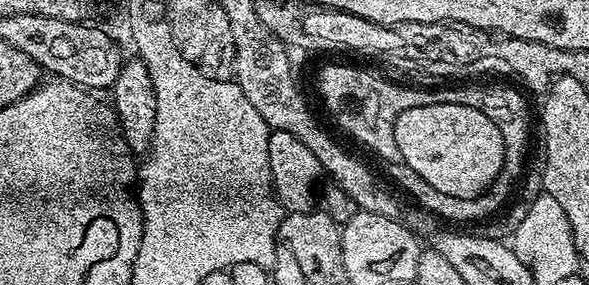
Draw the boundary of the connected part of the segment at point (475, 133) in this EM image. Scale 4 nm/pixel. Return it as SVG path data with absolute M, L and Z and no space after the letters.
M419 103L413 109L405 109L395 122L395 140L400 160L406 166L429 181L433 189L441 189L441 193L458 199L476 199L482 195L501 173L507 157L507 145L497 125L485 113L460 103Z

